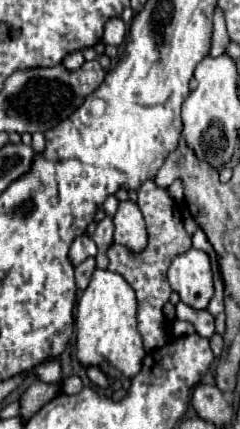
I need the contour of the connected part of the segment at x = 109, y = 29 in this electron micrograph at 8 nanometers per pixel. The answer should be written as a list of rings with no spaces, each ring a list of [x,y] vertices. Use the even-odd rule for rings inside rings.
[[[111,18],[105,24],[105,34],[103,34],[103,44],[113,44],[119,46],[125,38],[125,24],[121,18]]]

